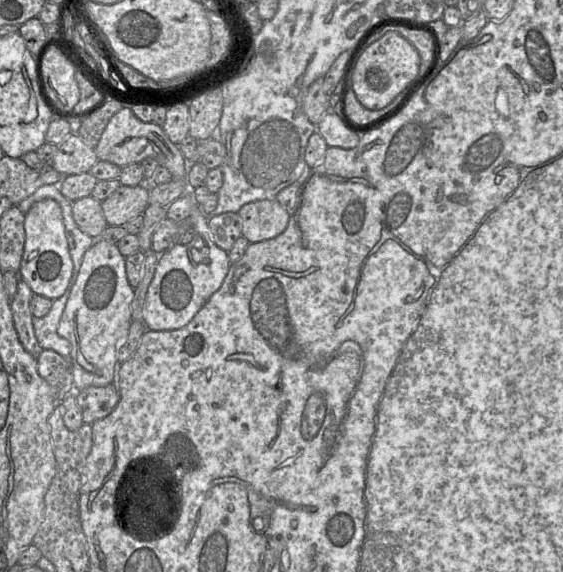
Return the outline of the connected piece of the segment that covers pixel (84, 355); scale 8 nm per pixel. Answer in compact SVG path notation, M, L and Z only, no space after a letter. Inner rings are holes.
M95 239L83 255L79 273L62 313L57 334L71 344L74 390L117 383L117 352L132 321L134 288L129 284L125 259L116 243Z

